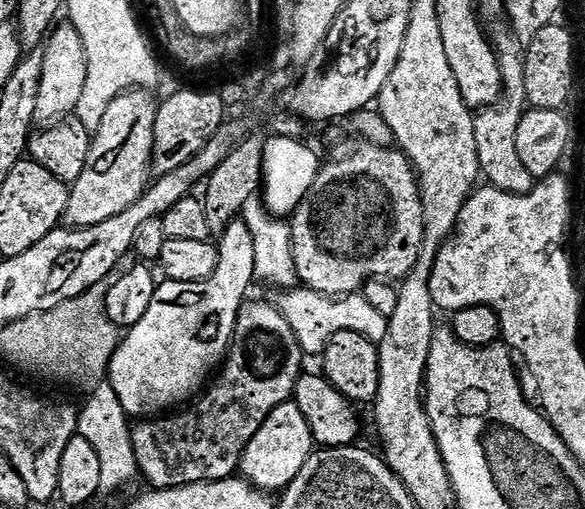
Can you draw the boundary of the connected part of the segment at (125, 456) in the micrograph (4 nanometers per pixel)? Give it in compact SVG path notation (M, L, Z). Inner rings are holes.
M104 380L101 385L94 387L88 394L88 402L78 409L78 436L86 439L90 447L94 447L102 470L100 493L116 493L123 485L137 480L136 456L132 443L132 425L128 421L128 413L124 410L125 398L109 381Z

